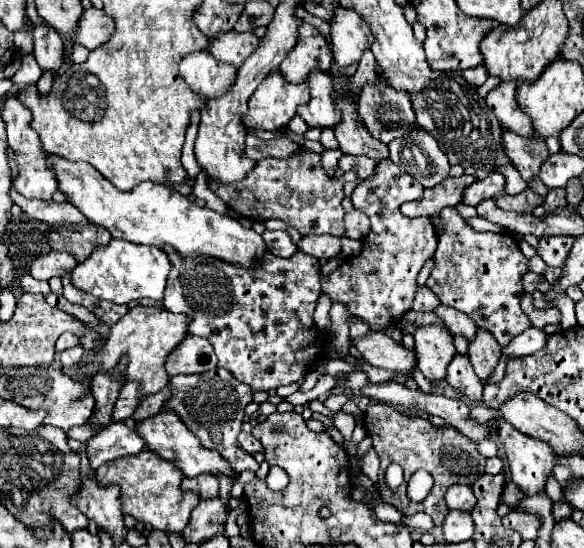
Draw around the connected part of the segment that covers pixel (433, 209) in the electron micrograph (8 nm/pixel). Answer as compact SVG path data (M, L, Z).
M462 175L458 179L448 177L438 187L424 189L424 195L418 199L416 207L414 207L414 203L404 203L402 213L406 217L432 217L432 215L438 215L444 207L458 205L462 201L462 191L472 181L476 181L476 177L472 177L472 175Z

